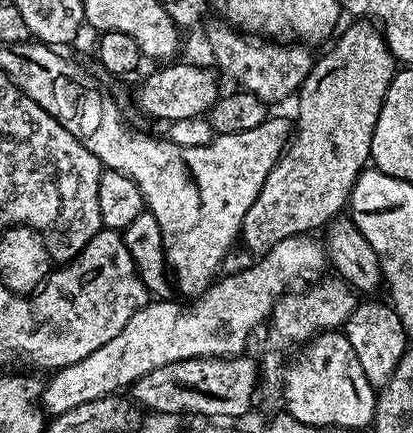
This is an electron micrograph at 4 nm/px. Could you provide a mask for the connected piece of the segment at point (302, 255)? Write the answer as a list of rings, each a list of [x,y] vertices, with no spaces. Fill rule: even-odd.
[[[300,235],[281,239],[281,243],[274,245],[267,250],[266,254],[258,258],[256,265],[251,265],[248,269],[239,269],[236,273],[220,276],[203,294],[201,299],[192,300],[184,303],[182,300],[169,301],[170,299],[151,299],[146,305],[142,305],[105,343],[105,347],[97,347],[93,355],[85,355],[81,363],[73,363],[64,369],[56,369],[50,374],[51,377],[41,389],[41,405],[48,414],[58,415],[73,411],[73,407],[81,407],[81,403],[93,403],[93,399],[110,397],[126,390],[135,384],[141,375],[149,375],[149,371],[157,371],[157,367],[165,367],[174,361],[184,361],[194,357],[237,357],[244,352],[247,340],[251,337],[251,332],[259,324],[266,322],[270,318],[271,311],[275,307],[276,301],[284,296],[292,288],[291,281],[298,277],[303,277],[306,273],[322,274],[323,268],[328,268],[329,253],[315,242],[316,238],[311,235]]]

